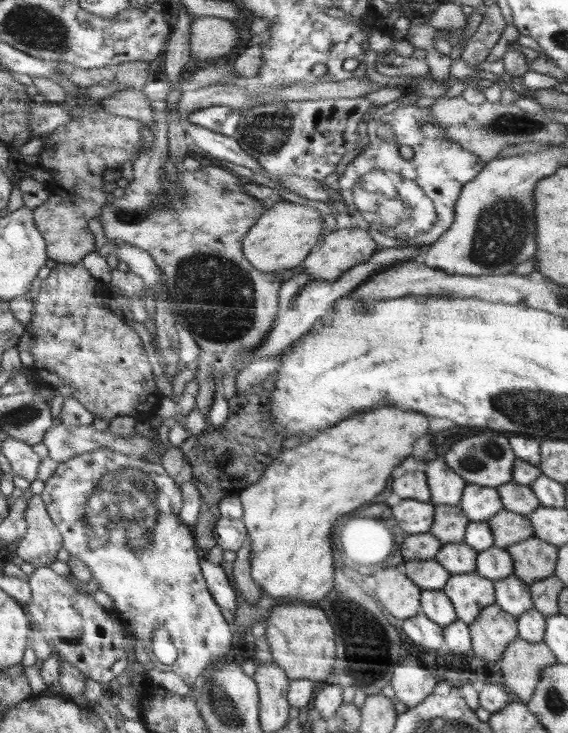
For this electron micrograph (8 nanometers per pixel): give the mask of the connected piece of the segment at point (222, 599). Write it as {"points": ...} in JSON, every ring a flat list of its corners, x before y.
{"points":[[206,556,203,557,202,570,205,581,209,582,209,589,213,593,213,598,216,599,218,606,222,606,229,615,236,612,236,593,232,589,228,576,222,567,218,564,212,564]]}

